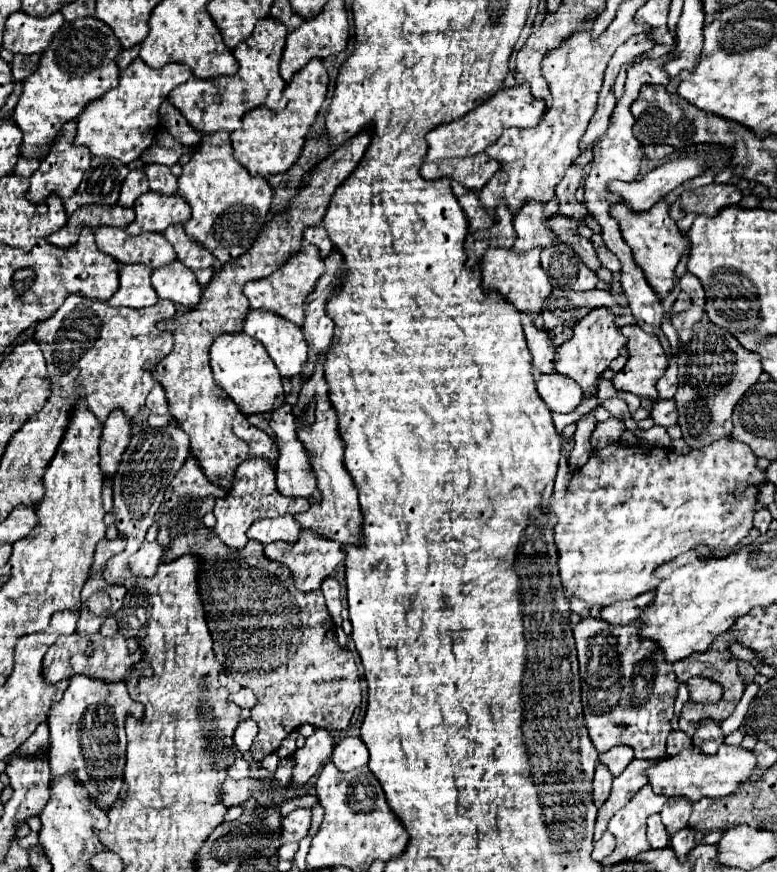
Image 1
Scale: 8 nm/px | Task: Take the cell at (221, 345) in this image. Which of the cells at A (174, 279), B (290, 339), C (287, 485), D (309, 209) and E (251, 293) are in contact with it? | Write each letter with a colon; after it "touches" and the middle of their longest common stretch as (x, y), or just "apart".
A: apart
B: touches (265, 351)
C: touches (277, 408)
D: touches (213, 373)
E: apart

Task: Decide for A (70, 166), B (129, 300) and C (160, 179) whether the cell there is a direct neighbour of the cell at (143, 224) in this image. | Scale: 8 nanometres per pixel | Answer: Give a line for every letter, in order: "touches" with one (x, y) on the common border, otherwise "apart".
A: apart
B: apart
C: touches (162, 194)

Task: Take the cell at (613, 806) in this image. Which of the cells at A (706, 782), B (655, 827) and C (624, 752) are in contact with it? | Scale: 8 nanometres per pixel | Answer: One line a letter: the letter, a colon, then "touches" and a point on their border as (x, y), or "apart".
A: touches (646, 769)
B: apart
C: touches (625, 767)

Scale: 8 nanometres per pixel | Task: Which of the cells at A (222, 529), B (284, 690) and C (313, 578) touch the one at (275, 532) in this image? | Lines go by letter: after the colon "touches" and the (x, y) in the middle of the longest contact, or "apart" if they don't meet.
A: touches (265, 518)
B: touches (257, 541)
C: touches (285, 541)

